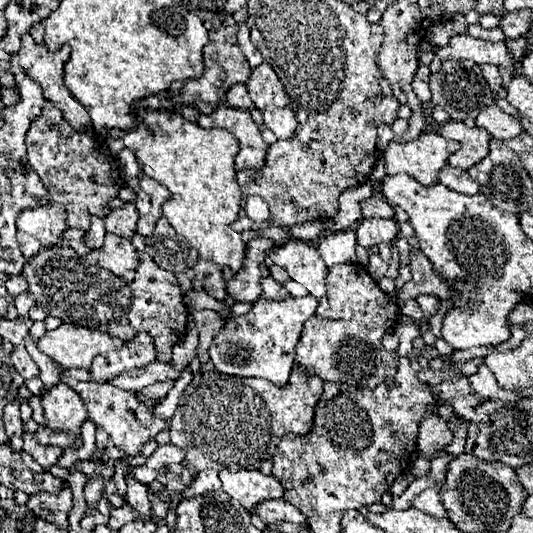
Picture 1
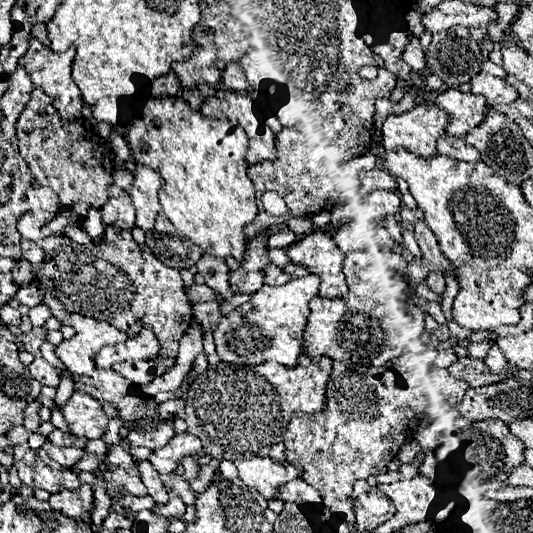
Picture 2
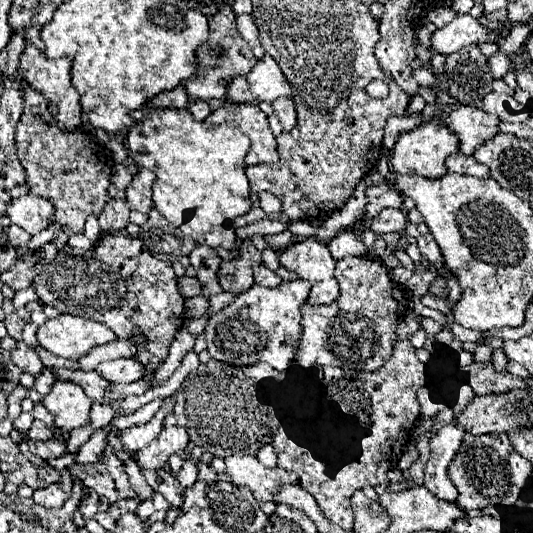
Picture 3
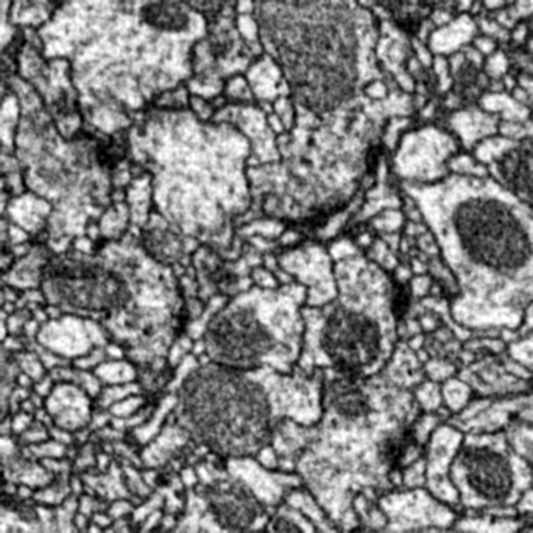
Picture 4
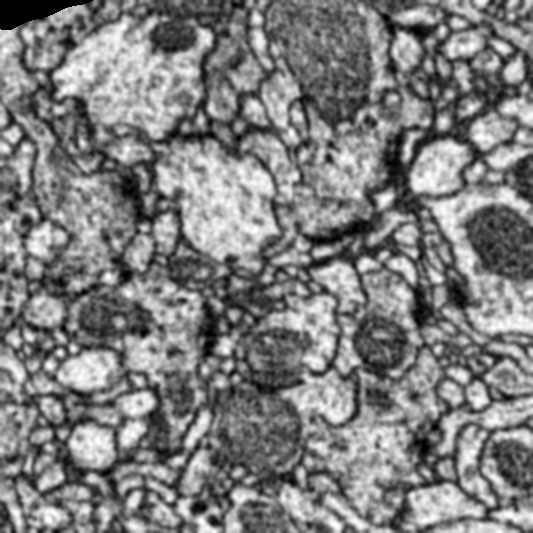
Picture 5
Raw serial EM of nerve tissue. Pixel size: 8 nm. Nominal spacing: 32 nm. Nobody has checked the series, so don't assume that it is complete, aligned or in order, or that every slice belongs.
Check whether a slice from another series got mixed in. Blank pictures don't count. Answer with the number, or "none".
none

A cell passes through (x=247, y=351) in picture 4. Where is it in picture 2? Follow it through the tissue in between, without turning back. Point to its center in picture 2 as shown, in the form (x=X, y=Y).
(x=269, y=327)

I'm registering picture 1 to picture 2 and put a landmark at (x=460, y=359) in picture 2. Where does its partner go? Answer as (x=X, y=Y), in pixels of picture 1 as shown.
(x=446, y=378)

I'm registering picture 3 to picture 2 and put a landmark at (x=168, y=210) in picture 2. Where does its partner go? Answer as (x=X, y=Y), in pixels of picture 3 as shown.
(x=161, y=203)

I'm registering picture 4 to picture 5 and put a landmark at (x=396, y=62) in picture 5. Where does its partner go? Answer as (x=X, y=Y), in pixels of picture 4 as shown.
(x=382, y=57)

